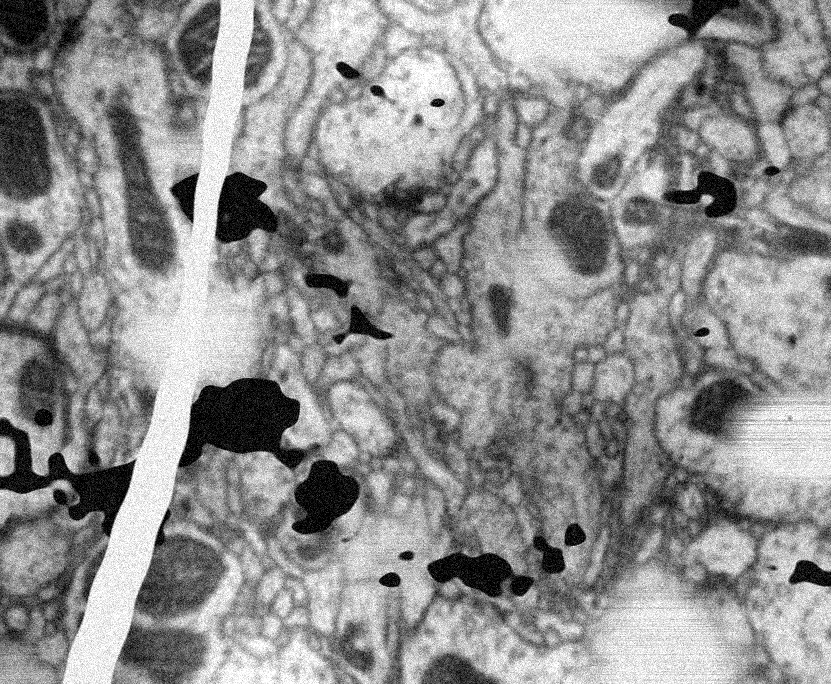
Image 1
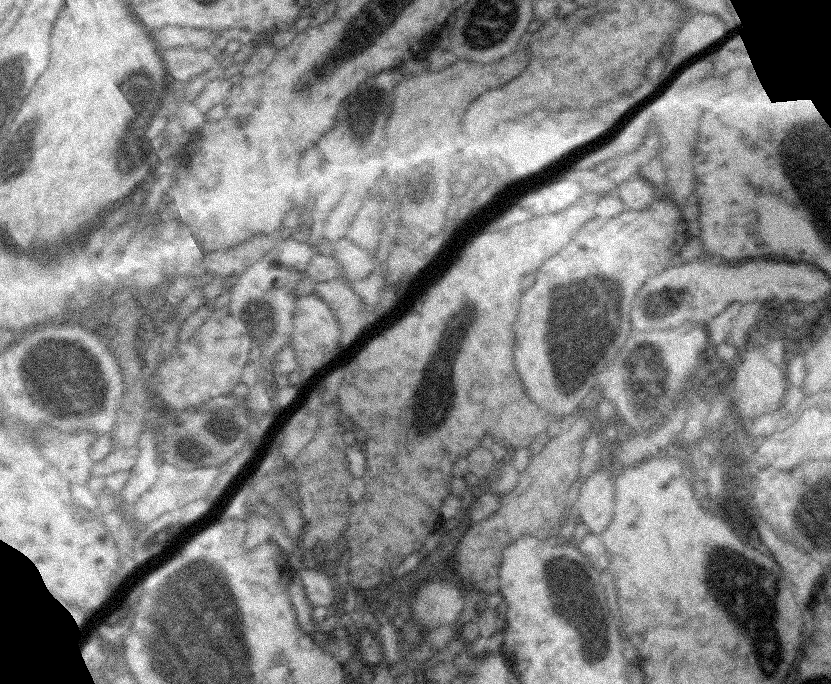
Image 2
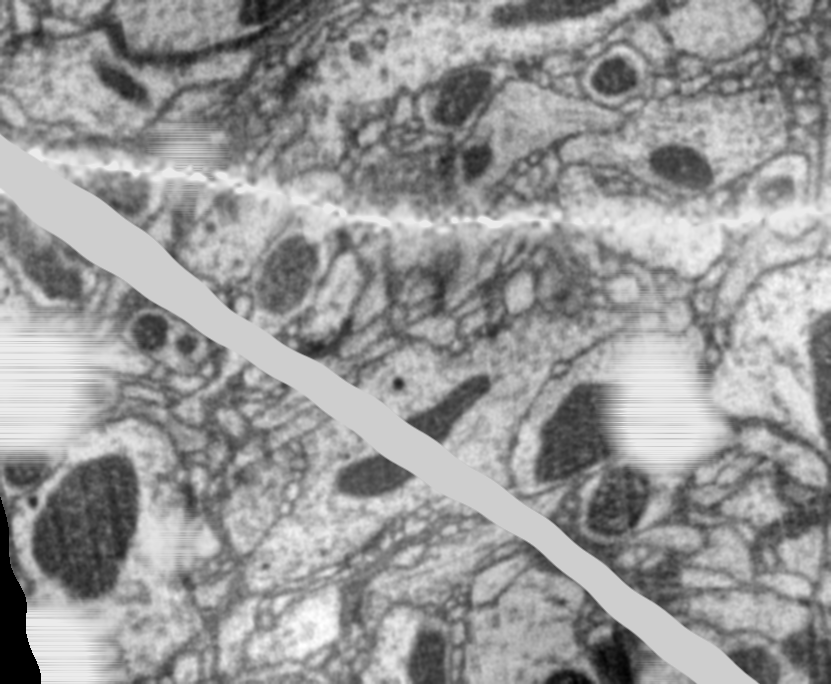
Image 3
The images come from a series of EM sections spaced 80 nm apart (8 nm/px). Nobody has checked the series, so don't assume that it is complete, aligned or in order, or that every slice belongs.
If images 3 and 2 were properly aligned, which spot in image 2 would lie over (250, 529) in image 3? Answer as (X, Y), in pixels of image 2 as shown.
(331, 525)

